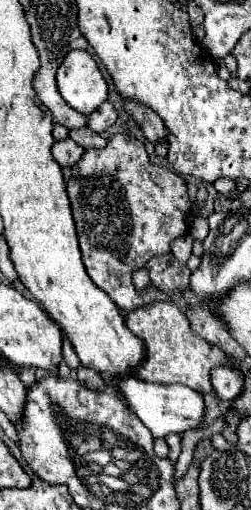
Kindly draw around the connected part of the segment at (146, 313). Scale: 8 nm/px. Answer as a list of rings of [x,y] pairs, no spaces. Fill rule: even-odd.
[[[150,303],[124,315],[126,327],[144,341],[144,361],[134,367],[132,375],[152,383],[180,383],[198,393],[210,393],[210,367],[226,363],[226,355],[206,339],[192,333],[184,313],[174,303]]]

